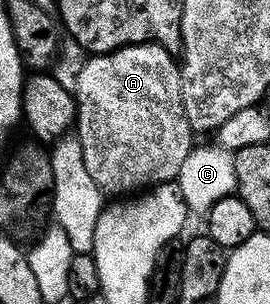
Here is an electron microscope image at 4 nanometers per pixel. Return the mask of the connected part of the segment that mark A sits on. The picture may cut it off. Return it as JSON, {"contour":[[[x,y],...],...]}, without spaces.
{"contour":[[[129,43],[117,51],[85,58],[81,72],[77,74],[74,94],[74,134],[81,141],[87,172],[104,193],[124,197],[157,183],[171,183],[179,176],[182,161],[186,161],[193,149],[194,132],[186,121],[180,65],[173,52],[167,51],[160,43]]]}

